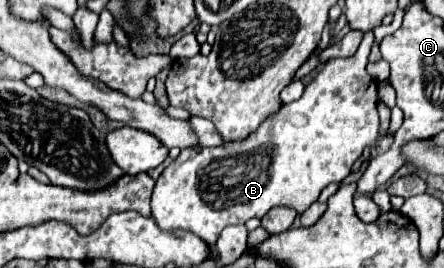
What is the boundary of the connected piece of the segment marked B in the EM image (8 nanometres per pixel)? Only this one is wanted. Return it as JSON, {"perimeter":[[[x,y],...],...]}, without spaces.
{"perimeter":[[[366,32],[352,58],[330,58],[318,72],[318,76],[306,86],[302,98],[284,104],[280,112],[266,118],[258,132],[250,134],[246,140],[228,142],[218,148],[182,150],[180,156],[168,168],[164,168],[164,172],[156,180],[152,208],[158,226],[162,230],[190,230],[206,240],[206,244],[216,244],[220,232],[226,226],[244,224],[250,218],[262,218],[274,206],[290,206],[298,214],[302,214],[312,202],[318,200],[320,192],[328,184],[342,182],[350,174],[352,164],[362,156],[366,146],[370,146],[372,156],[378,156],[380,152],[390,148],[394,138],[388,132],[380,140],[380,148],[376,148],[380,128],[376,110],[378,88],[376,80],[366,72],[372,42],[374,34]]]}

